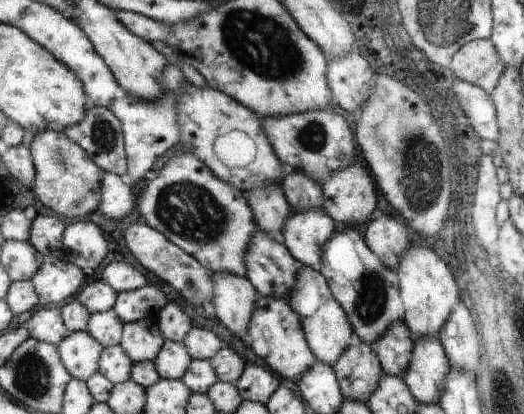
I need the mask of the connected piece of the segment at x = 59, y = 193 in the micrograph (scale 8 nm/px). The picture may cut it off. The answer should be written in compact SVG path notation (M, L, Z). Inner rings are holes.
M45 131L36 134L30 148L37 169L34 190L41 204L62 216L77 217L100 209L102 182L107 172L80 144L73 142L65 131Z

